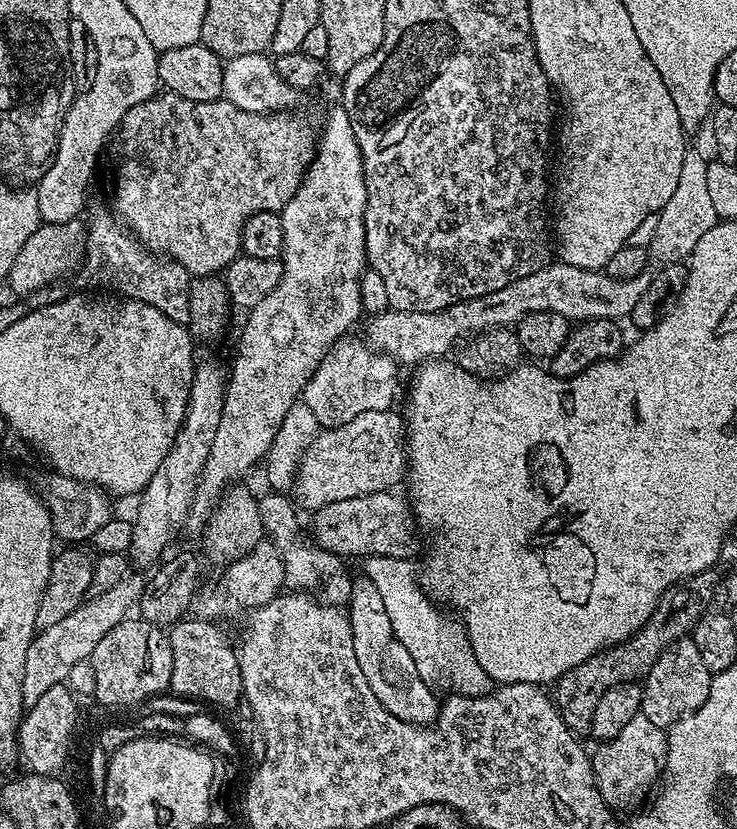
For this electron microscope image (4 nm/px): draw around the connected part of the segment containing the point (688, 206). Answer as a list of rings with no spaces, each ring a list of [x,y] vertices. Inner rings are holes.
[[[685,151],[682,158],[682,170],[678,174],[678,186],[674,189],[674,194],[659,210],[657,230],[652,235],[650,245],[650,256],[661,265],[674,263],[676,261],[687,261],[692,255],[694,246],[698,246],[698,238],[706,234],[718,222],[714,202],[710,198],[706,187],[706,166],[708,160],[700,152]]]

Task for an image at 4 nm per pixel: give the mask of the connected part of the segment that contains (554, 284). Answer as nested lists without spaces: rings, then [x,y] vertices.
[[[555,263],[548,264],[545,268],[533,267],[525,276],[519,276],[502,286],[502,290],[494,290],[478,298],[459,300],[457,304],[451,304],[437,312],[387,310],[369,315],[367,343],[401,365],[416,366],[429,358],[440,358],[451,353],[448,351],[452,344],[461,343],[460,336],[468,338],[490,328],[514,326],[531,312],[562,314],[569,322],[592,319],[615,321],[616,316],[628,318],[634,302],[638,301],[645,288],[636,278],[617,278],[604,270]]]

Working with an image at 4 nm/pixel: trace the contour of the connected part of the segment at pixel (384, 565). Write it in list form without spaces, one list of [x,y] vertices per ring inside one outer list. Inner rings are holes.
[[[374,555],[367,557],[363,564],[363,575],[368,576],[377,587],[395,637],[410,651],[422,680],[436,690],[452,684],[451,691],[458,696],[485,695],[489,691],[490,681],[474,654],[474,646],[470,646],[463,620],[455,615],[447,616],[444,613],[447,611],[424,591],[417,567],[414,568],[415,563],[412,560]]]

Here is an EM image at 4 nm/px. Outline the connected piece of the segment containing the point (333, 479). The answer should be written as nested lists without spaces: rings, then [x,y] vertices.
[[[366,410],[345,424],[317,431],[308,448],[300,455],[294,481],[295,499],[308,510],[315,510],[334,500],[387,492],[406,476],[406,425],[396,410]]]

